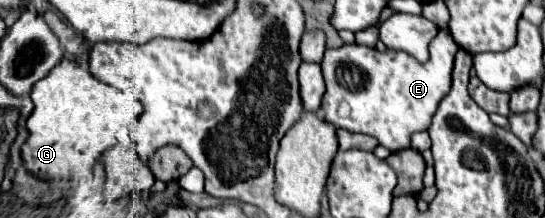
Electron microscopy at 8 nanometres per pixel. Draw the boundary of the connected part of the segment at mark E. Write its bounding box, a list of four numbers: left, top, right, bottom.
[320,30,458,152]

